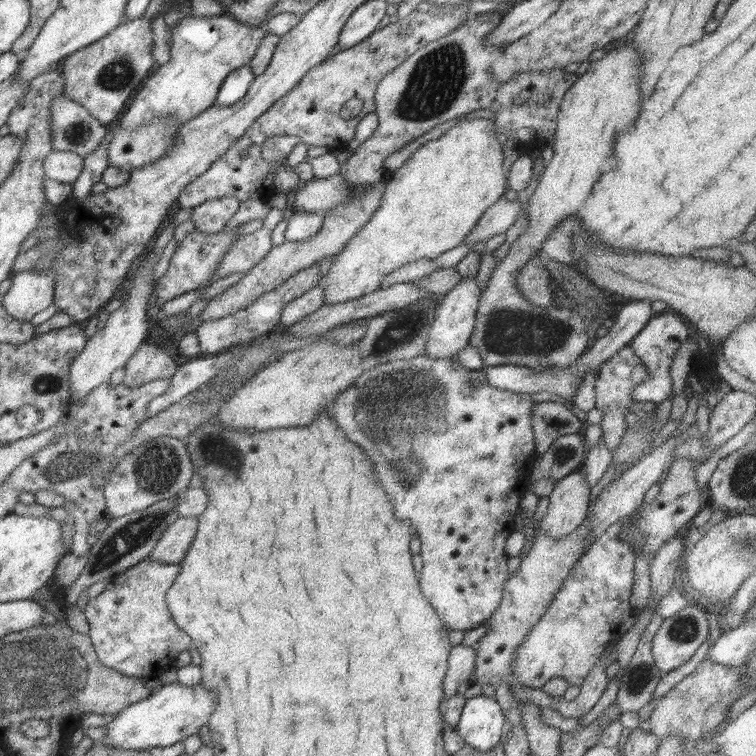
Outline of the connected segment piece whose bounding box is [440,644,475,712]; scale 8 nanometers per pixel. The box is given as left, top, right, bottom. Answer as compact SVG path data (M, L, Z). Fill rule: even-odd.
M452 646L448 654L447 670L442 680L441 712L444 710L446 700L456 694L457 686L465 680L472 680L474 673L475 649L467 646Z

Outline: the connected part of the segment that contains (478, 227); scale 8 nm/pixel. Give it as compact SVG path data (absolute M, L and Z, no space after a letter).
M500 199L494 202L475 223L475 226L467 233L462 240L462 244L470 242L487 242L488 238L504 233L513 224L521 203L516 199L505 201Z

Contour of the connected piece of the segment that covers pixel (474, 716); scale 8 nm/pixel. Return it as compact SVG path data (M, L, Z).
M477 695L467 699L461 709L456 728L465 745L484 751L500 742L501 729L505 727L504 712L494 697Z

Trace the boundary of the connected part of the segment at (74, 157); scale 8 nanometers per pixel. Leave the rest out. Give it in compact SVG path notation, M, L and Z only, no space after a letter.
M49 151L42 162L44 176L62 184L71 184L82 168L82 157L69 151Z

